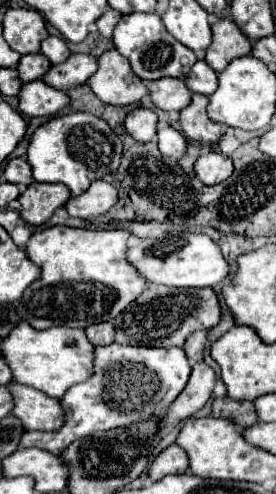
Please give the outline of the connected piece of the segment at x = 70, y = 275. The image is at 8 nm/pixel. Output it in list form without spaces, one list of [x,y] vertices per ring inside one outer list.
[[[62,225],[36,231],[26,243],[26,253],[40,265],[42,275],[24,291],[16,307],[20,319],[34,329],[48,329],[52,325],[86,329],[94,323],[112,321],[150,287],[134,265],[126,261],[130,235],[126,229],[92,231]]]

